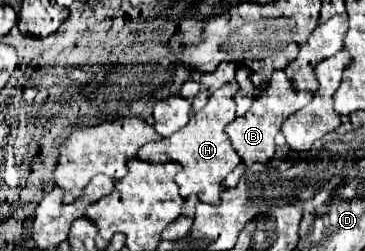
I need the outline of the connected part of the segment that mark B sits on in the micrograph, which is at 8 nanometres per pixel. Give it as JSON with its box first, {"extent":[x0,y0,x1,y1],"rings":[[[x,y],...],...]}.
{"extent":[226,77,312,163],"rings":[[[274,77],[274,81],[270,83],[270,89],[266,95],[258,97],[250,111],[242,117],[236,117],[228,127],[226,127],[226,135],[230,137],[230,143],[232,147],[236,149],[236,153],[242,157],[244,163],[268,163],[274,159],[274,149],[276,149],[276,143],[274,143],[274,137],[276,133],[280,131],[282,127],[282,121],[286,121],[286,117],[290,117],[292,113],[296,113],[298,109],[302,109],[310,99],[312,95],[306,93],[306,91],[294,91],[289,85],[278,85],[276,81],[278,77]]]}

